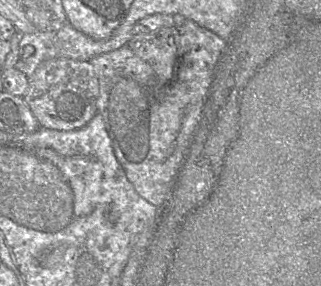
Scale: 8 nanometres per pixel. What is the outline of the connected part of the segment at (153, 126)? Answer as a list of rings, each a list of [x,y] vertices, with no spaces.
[[[184,19],[177,32],[177,66],[173,80],[167,84],[162,84],[153,68],[129,46],[96,56],[89,61],[99,82],[98,113],[104,119],[115,157],[136,192],[156,208],[163,207],[171,197],[178,173],[201,120],[217,65],[227,47],[224,39],[189,19]]]

